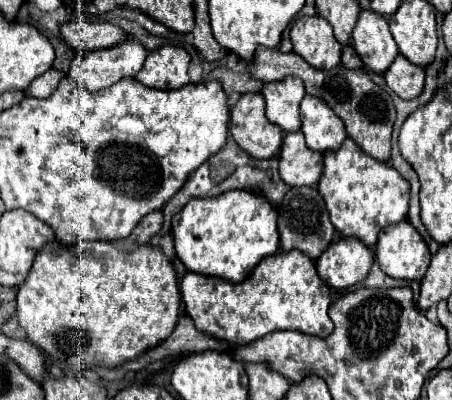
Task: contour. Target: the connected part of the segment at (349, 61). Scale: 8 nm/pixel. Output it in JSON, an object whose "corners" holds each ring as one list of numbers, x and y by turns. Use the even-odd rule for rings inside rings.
{"corners":[[346,44,342,48,342,66,346,66,346,68,362,68,362,60,358,58,358,54,354,52,354,48,350,44]]}

